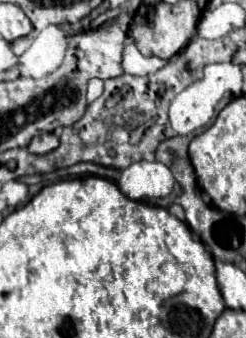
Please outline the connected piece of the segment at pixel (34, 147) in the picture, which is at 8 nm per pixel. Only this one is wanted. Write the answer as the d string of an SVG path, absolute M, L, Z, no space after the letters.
M43 133L43 135L33 137L27 149L29 149L31 153L45 155L45 153L49 153L49 151L57 149L57 147L59 147L59 139L57 139L57 135L55 135L55 133Z

